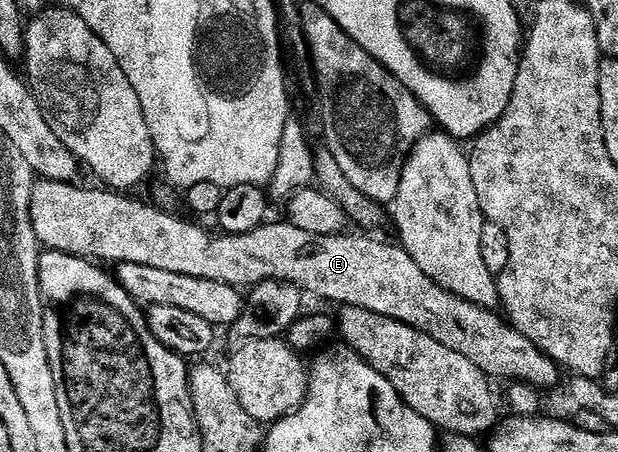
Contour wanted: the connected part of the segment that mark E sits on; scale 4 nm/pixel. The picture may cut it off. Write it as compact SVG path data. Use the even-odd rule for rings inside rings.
M40 179L31 187L31 225L33 226L33 234L39 239L40 245L44 249L52 252L64 252L70 256L82 256L92 262L104 262L108 260L112 266L120 264L132 264L133 266L151 266L153 270L169 270L172 274L189 274L189 278L205 278L213 282L225 282L229 286L240 290L250 289L252 286L269 282L270 280L281 280L284 284L291 285L292 288L299 289L300 292L308 297L316 296L319 300L328 300L334 306L346 306L348 308L360 308L361 310L372 312L377 316L384 316L390 320L401 322L405 326L409 326L413 330L417 330L421 334L427 334L429 338L433 338L433 342L439 342L441 346L445 346L445 350L453 350L453 354L461 354L464 358L469 358L469 362L473 362L473 366L477 366L489 378L494 378L496 381L507 380L506 382L518 382L526 384L536 390L544 390L543 388L551 388L559 380L561 369L554 360L548 358L545 353L540 350L533 342L529 342L529 338L525 338L515 328L511 327L506 319L495 317L496 313L484 308L478 308L475 304L470 304L453 296L445 291L445 289L434 284L431 279L419 266L417 262L413 262L413 258L409 258L409 254L402 246L396 246L394 243L382 244L379 240L370 240L370 235L355 234L359 236L347 236L348 234L338 234L336 236L318 236L317 234L309 234L308 231L299 230L296 226L288 222L282 224L271 224L264 222L259 228L251 233L237 234L230 236L226 234L218 234L219 236L210 236L203 228L198 228L190 219L182 220L179 216L170 216L167 212L162 212L159 208L154 208L151 204L142 204L139 200L131 199L128 195L120 194L114 190L104 190L99 188L77 188L74 183L55 183L52 180Z

